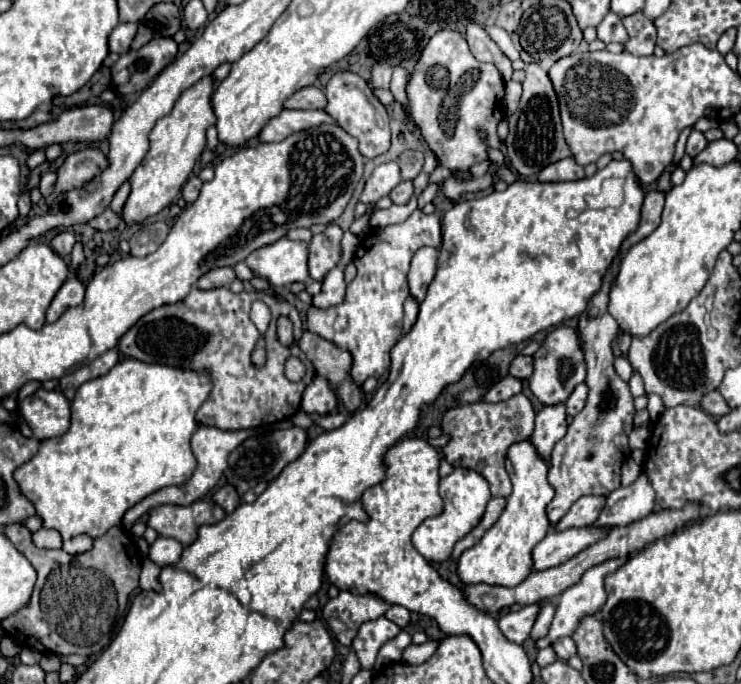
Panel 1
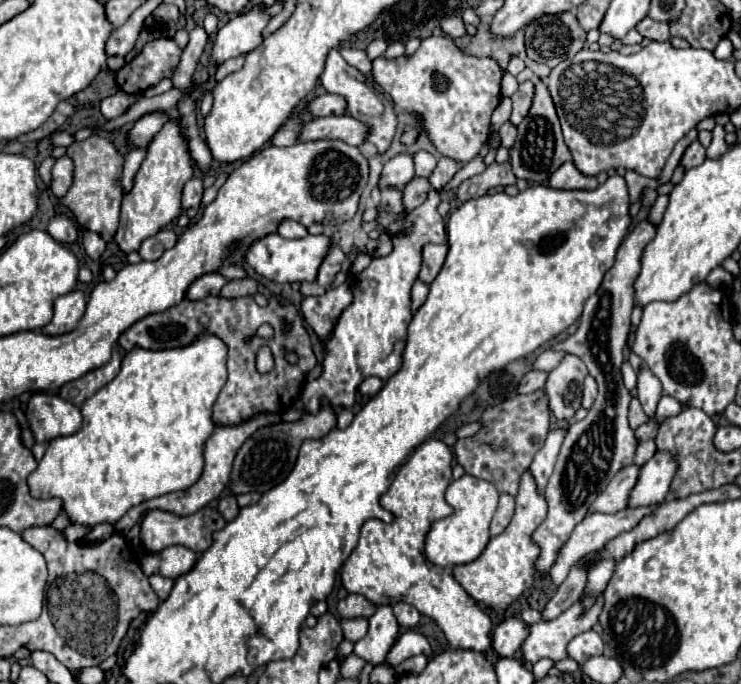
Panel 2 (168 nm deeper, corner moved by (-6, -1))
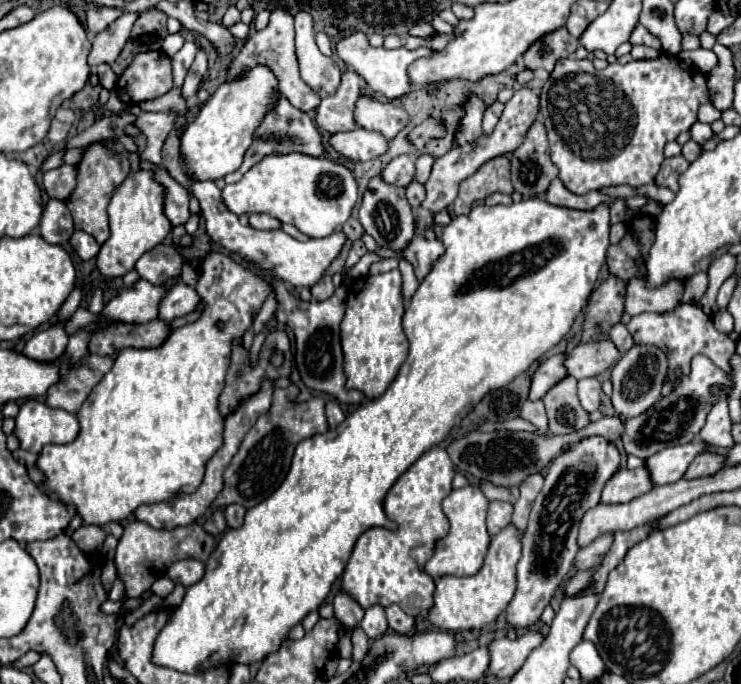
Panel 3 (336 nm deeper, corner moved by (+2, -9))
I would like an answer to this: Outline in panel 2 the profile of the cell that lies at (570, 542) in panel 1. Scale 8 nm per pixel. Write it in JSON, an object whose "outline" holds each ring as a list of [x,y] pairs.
{"outline":[[[625,508],[625,510],[615,512],[615,514],[599,514],[599,512],[595,512],[595,514],[585,516],[583,522],[579,522],[579,524],[575,526],[573,534],[569,536],[569,540],[567,540],[567,542],[559,548],[559,552],[557,552],[557,560],[555,560],[555,564],[553,564],[551,570],[549,570],[549,576],[551,576],[553,584],[559,586],[559,584],[567,578],[569,568],[573,568],[573,564],[577,564],[577,562],[579,562],[581,558],[585,558],[589,552],[601,550],[609,540],[613,540],[613,538],[619,536],[621,532],[627,532],[627,530],[635,528],[635,526],[639,524],[639,520],[641,520],[645,514],[649,514],[649,512],[651,512],[651,508]]]}

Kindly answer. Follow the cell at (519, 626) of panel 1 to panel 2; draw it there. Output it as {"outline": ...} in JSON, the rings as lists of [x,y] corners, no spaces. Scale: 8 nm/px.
{"outline":[[[515,616],[505,618],[495,628],[493,650],[499,656],[513,656],[525,642],[525,636],[529,636],[529,624],[525,624],[521,618],[515,618]]]}

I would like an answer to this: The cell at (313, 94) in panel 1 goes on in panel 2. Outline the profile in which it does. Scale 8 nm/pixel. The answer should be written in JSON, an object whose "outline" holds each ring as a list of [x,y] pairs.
{"outline":[[[321,94],[315,96],[313,100],[309,100],[305,104],[305,110],[311,116],[329,116],[329,114],[345,114],[347,112],[347,104],[341,96],[335,94]]]}

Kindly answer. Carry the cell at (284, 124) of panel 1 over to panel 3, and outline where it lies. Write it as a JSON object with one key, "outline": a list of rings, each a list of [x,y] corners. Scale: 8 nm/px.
{"outline":[[[365,128],[333,134],[329,144],[351,160],[373,160],[385,154],[389,148],[389,142],[385,136],[381,136],[381,132],[369,132]]]}

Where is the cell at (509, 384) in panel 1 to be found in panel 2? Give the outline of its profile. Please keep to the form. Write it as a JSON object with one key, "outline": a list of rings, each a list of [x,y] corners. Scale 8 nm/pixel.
{"outline":[[[531,370],[531,372],[527,372],[527,374],[523,376],[523,380],[519,382],[517,394],[529,394],[529,392],[535,392],[535,390],[543,390],[545,380],[547,380],[547,374],[545,374],[545,372]]]}

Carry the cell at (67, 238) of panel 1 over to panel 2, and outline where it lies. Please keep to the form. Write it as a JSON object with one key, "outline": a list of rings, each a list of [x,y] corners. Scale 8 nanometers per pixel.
{"outline":[[[55,216],[51,218],[47,232],[61,244],[73,244],[77,240],[77,228],[67,216]]]}

